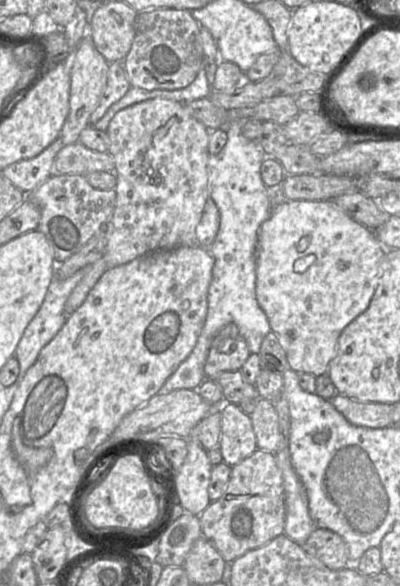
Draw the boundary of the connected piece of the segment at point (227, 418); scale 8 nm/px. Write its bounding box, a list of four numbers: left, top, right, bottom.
[219,403,258,467]

